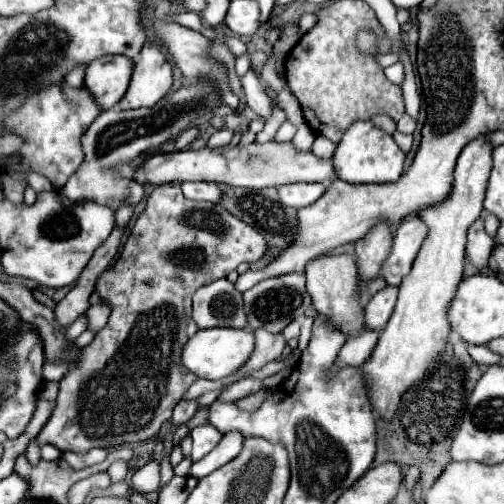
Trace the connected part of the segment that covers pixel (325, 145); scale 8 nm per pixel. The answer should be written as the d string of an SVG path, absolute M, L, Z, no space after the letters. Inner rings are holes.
M315 137L315 143L313 143L313 153L315 155L319 155L319 157L323 157L323 159L329 159L329 157L333 157L333 151L335 151L335 143L331 143L327 137L323 139L323 137Z

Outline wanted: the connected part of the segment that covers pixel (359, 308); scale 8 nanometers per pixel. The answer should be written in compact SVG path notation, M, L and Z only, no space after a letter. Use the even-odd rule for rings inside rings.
M321 255L321 259L313 259L307 263L305 275L313 307L321 315L331 317L347 337L359 335L363 331L363 297L359 295L355 259L351 255Z

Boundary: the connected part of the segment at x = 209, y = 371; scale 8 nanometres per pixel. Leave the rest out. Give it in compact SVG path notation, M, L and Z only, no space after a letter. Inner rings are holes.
M229 327L203 329L203 331L199 329L195 337L191 337L183 347L181 361L183 361L183 367L195 373L197 377L215 381L235 373L235 369L239 369L253 353L253 345L255 345L255 335L253 331L247 331L247 329L229 329Z

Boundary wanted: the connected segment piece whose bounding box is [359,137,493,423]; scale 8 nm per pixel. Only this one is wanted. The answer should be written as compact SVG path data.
M485 137L471 141L457 159L455 185L449 199L441 205L421 209L419 213L419 217L429 227L429 235L423 241L423 249L419 251L411 273L403 277L399 285L395 311L381 331L371 357L365 361L365 365L359 367L365 395L377 417L385 423L393 421L401 397L427 375L429 365L447 349L447 303L451 297L455 297L457 285L463 277L467 229L481 217L483 211L483 199L491 171L491 151L493 149Z

